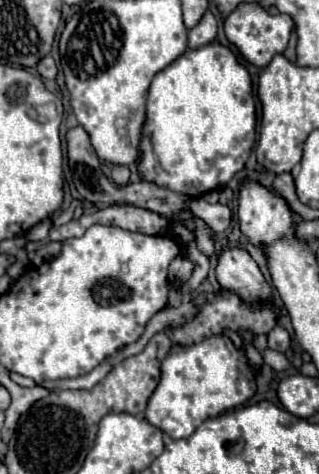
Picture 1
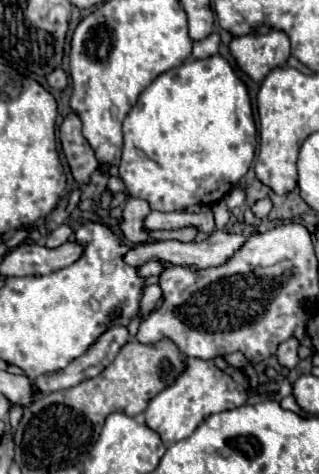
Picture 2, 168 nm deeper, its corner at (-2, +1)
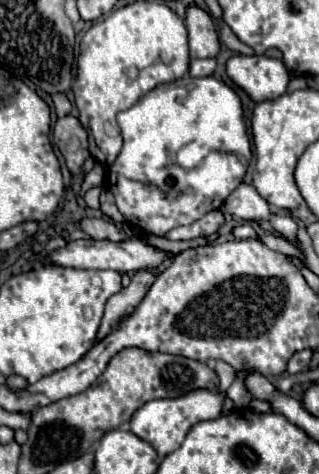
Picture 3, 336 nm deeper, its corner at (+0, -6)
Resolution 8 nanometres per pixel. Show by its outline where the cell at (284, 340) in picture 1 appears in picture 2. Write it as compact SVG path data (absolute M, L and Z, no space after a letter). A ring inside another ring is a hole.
M290 337L288 341L284 341L284 343L280 343L278 345L278 351L276 351L276 357L278 357L278 363L282 365L282 367L286 367L286 369L294 369L296 367L296 363L298 363L298 339L294 339L294 337Z

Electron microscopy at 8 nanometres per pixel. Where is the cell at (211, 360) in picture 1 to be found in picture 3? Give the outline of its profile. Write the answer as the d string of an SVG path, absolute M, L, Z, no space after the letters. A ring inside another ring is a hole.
M194 390L174 400L150 400L142 408L138 408L138 412L134 412L134 416L130 418L130 430L138 438L152 444L158 456L164 458L166 454L174 452L182 444L182 440L186 438L188 430L194 424L204 420L216 420L220 416L222 402L224 402L224 394L210 392L210 390Z

